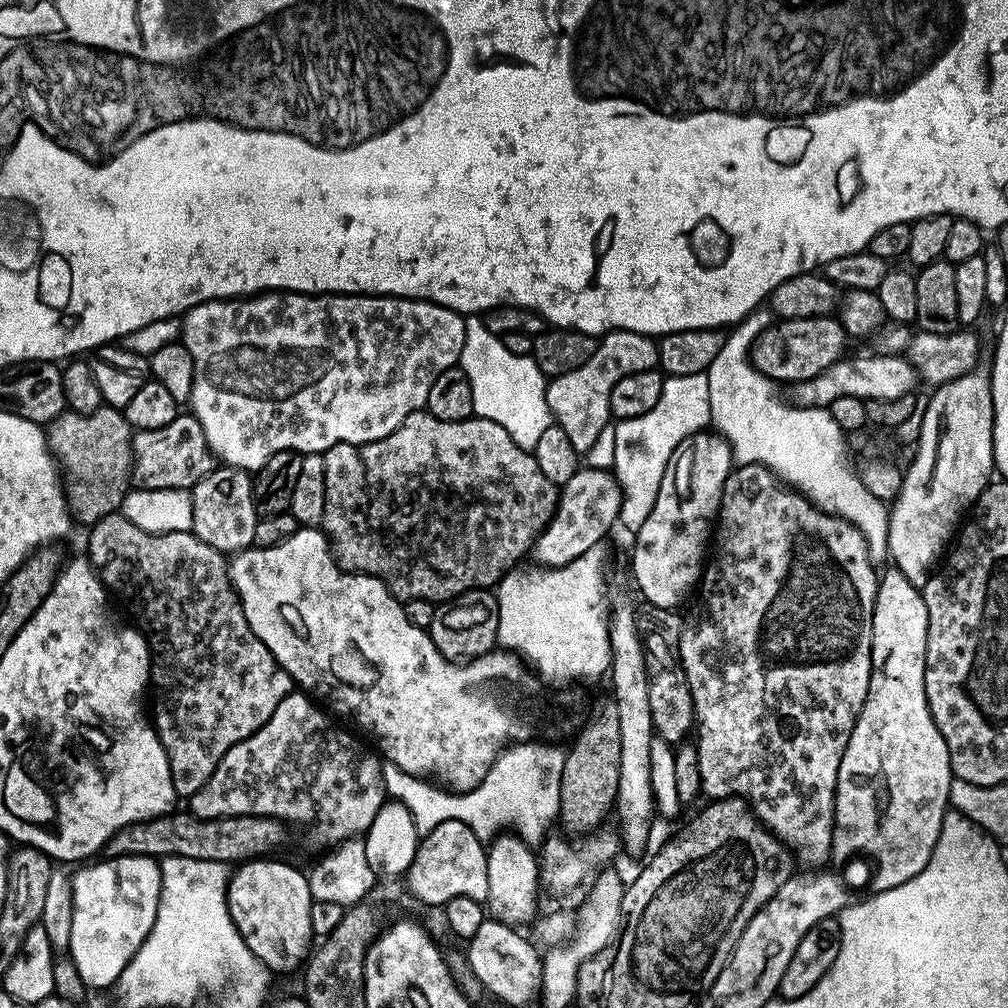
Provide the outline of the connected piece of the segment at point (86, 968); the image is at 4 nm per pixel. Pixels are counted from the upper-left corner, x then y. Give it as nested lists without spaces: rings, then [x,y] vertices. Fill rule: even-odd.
[[[155,856],[103,859],[97,864],[85,863],[71,873],[74,923],[70,925],[67,955],[71,956],[84,985],[92,990],[111,989],[128,959],[142,946],[154,926],[162,886],[160,860]]]

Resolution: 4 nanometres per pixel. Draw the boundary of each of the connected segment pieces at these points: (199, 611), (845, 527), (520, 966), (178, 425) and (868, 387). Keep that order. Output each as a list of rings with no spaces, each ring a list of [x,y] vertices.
[[[113,514],[102,518],[98,523],[91,525],[88,536],[88,549],[86,555],[92,567],[99,573],[100,580],[104,587],[108,589],[113,597],[116,596],[122,603],[128,607],[128,612],[133,616],[131,619],[138,622],[138,627],[143,632],[144,637],[148,640],[148,648],[152,651],[152,679],[150,681],[151,691],[156,691],[156,705],[151,705],[150,712],[154,717],[154,727],[162,746],[168,755],[168,761],[172,767],[172,781],[176,787],[177,797],[190,798],[214,774],[218,762],[238,742],[250,738],[252,732],[258,731],[265,722],[278,710],[278,702],[286,698],[289,692],[293,691],[294,685],[290,674],[266,650],[266,646],[256,637],[254,630],[250,630],[250,622],[246,622],[246,614],[240,605],[240,598],[236,595],[236,590],[232,586],[232,580],[228,577],[229,561],[225,553],[214,550],[210,546],[203,544],[201,540],[196,539],[191,532],[171,532],[170,534],[150,534],[146,530],[138,530],[134,522],[130,522],[122,514]]]
[[[741,464],[733,467],[732,472],[726,478],[726,486],[724,487],[724,497],[720,503],[720,515],[714,525],[714,543],[710,548],[710,559],[707,561],[706,567],[703,569],[698,585],[698,591],[695,593],[694,599],[691,601],[692,609],[683,617],[683,628],[680,636],[680,667],[686,674],[686,682],[690,686],[690,694],[694,702],[694,710],[696,718],[694,721],[694,743],[696,745],[696,753],[698,754],[698,774],[700,775],[700,790],[709,801],[725,800],[727,796],[740,796],[752,813],[755,814],[757,820],[780,841],[783,847],[790,850],[791,855],[797,861],[800,860],[805,864],[805,869],[816,870],[821,866],[829,863],[832,854],[832,827],[834,826],[834,798],[836,797],[836,783],[838,782],[838,766],[842,762],[842,754],[846,750],[846,742],[850,742],[850,734],[854,730],[854,722],[858,722],[858,714],[862,710],[862,706],[866,702],[866,690],[870,686],[870,674],[872,673],[872,615],[874,614],[874,602],[876,601],[876,586],[878,583],[878,572],[874,567],[872,559],[868,557],[868,547],[864,545],[863,538],[860,537],[858,531],[853,524],[847,524],[839,516],[832,516],[829,512],[824,512],[821,508],[810,503],[802,493],[785,486],[769,468],[764,468],[760,464]]]
[[[485,918],[482,926],[466,942],[468,948],[468,968],[476,975],[481,986],[500,1000],[512,1000],[528,992],[528,980],[543,981],[544,962],[541,953],[523,936],[523,931],[513,925],[503,924],[500,920]]]
[[[177,414],[170,426],[158,430],[133,431],[131,483],[138,488],[166,490],[167,488],[192,489],[214,467],[212,451],[208,449],[206,434],[191,414]]]
[[[883,354],[884,356],[845,355],[834,366],[822,370],[809,380],[798,380],[791,385],[791,403],[802,408],[827,408],[834,398],[862,398],[866,402],[878,398],[902,398],[911,396],[917,390],[918,377],[914,366],[900,354]]]

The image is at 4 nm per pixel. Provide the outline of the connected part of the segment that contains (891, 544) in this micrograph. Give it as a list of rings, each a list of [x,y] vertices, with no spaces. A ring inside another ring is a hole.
[[[977,366],[971,372],[939,385],[933,392],[936,393],[929,398],[928,405],[925,408],[923,405],[922,408],[920,436],[914,445],[916,453],[913,454],[908,469],[903,469],[904,481],[900,486],[900,493],[891,501],[888,514],[888,554],[891,563],[902,574],[906,574],[906,578],[915,588],[921,590],[941,563],[946,549],[953,543],[966,513],[990,483],[991,476],[988,475],[993,475],[994,472],[994,410],[989,369]]]

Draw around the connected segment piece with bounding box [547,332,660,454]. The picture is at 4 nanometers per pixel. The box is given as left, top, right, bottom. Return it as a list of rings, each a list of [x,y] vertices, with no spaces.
[[[606,332],[599,337],[594,354],[578,366],[578,370],[570,370],[570,374],[553,376],[547,381],[548,405],[552,411],[555,423],[562,430],[566,430],[566,438],[570,438],[570,446],[581,454],[586,454],[594,445],[594,440],[601,433],[602,428],[610,424],[612,411],[610,410],[610,390],[614,382],[622,382],[626,374],[638,374],[647,368],[656,368],[660,363],[660,346],[652,336],[643,336],[637,332]]]

